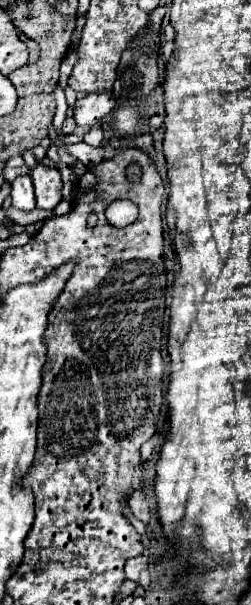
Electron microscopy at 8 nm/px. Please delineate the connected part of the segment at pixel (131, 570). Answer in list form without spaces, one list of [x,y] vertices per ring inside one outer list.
[[[146,556],[130,558],[130,560],[126,562],[126,578],[138,582],[138,574],[140,574],[140,570],[142,570],[146,564],[148,564],[148,558],[146,558]]]

